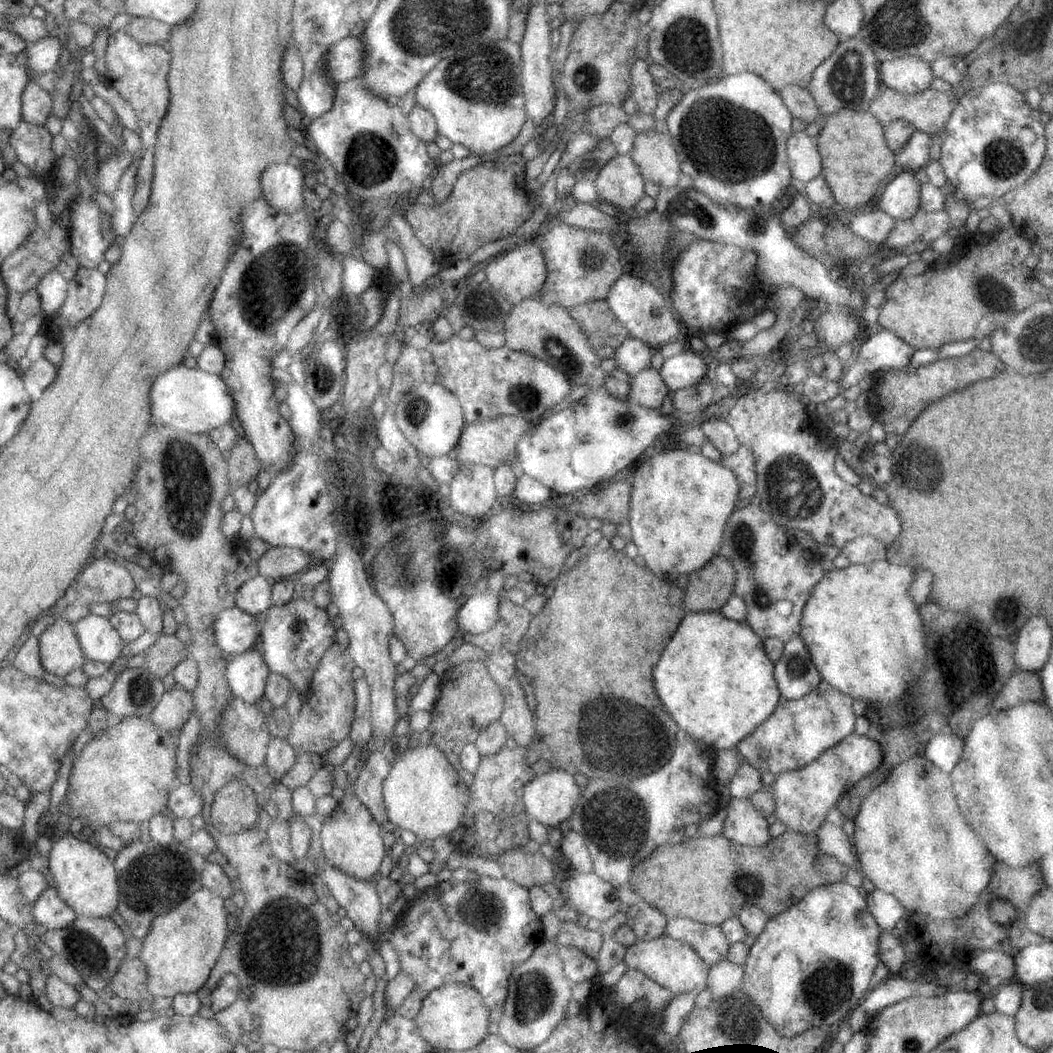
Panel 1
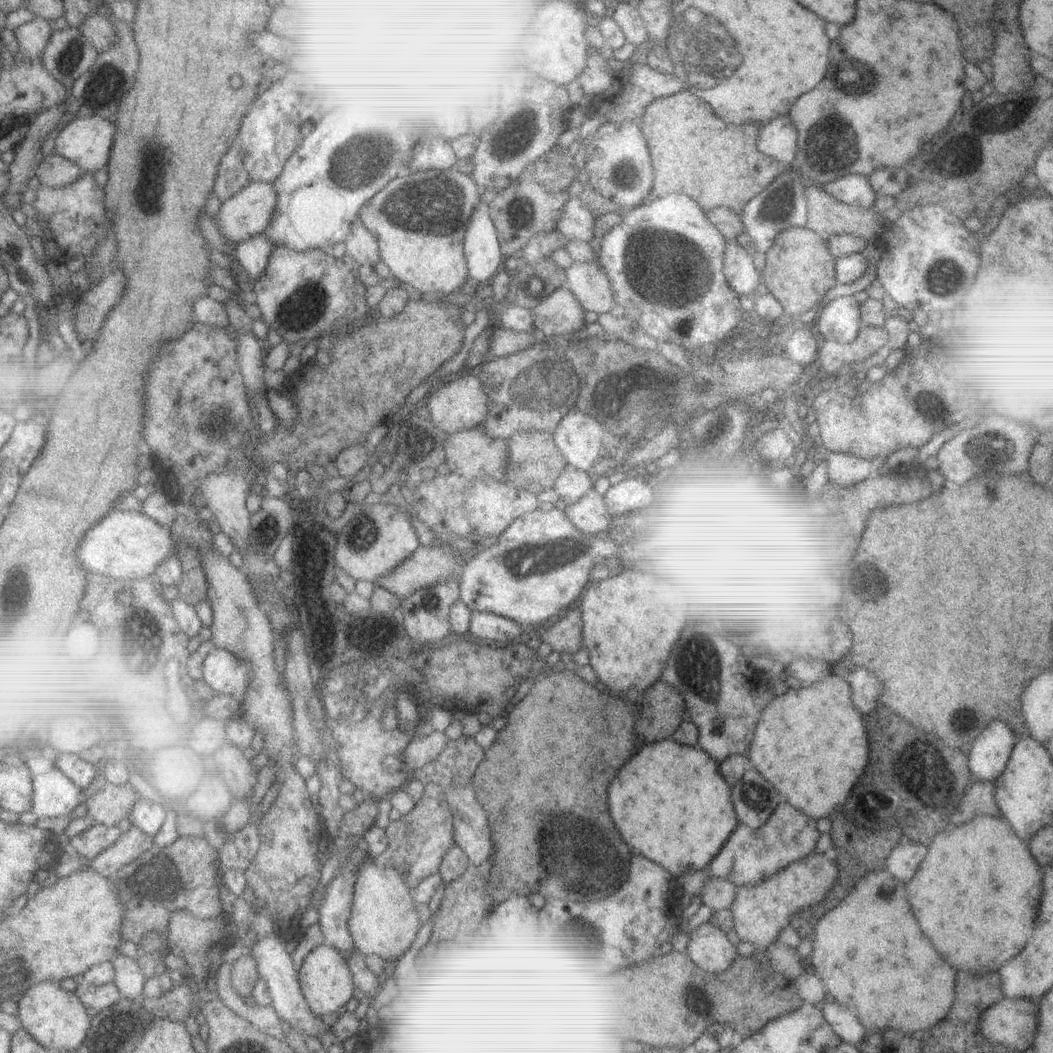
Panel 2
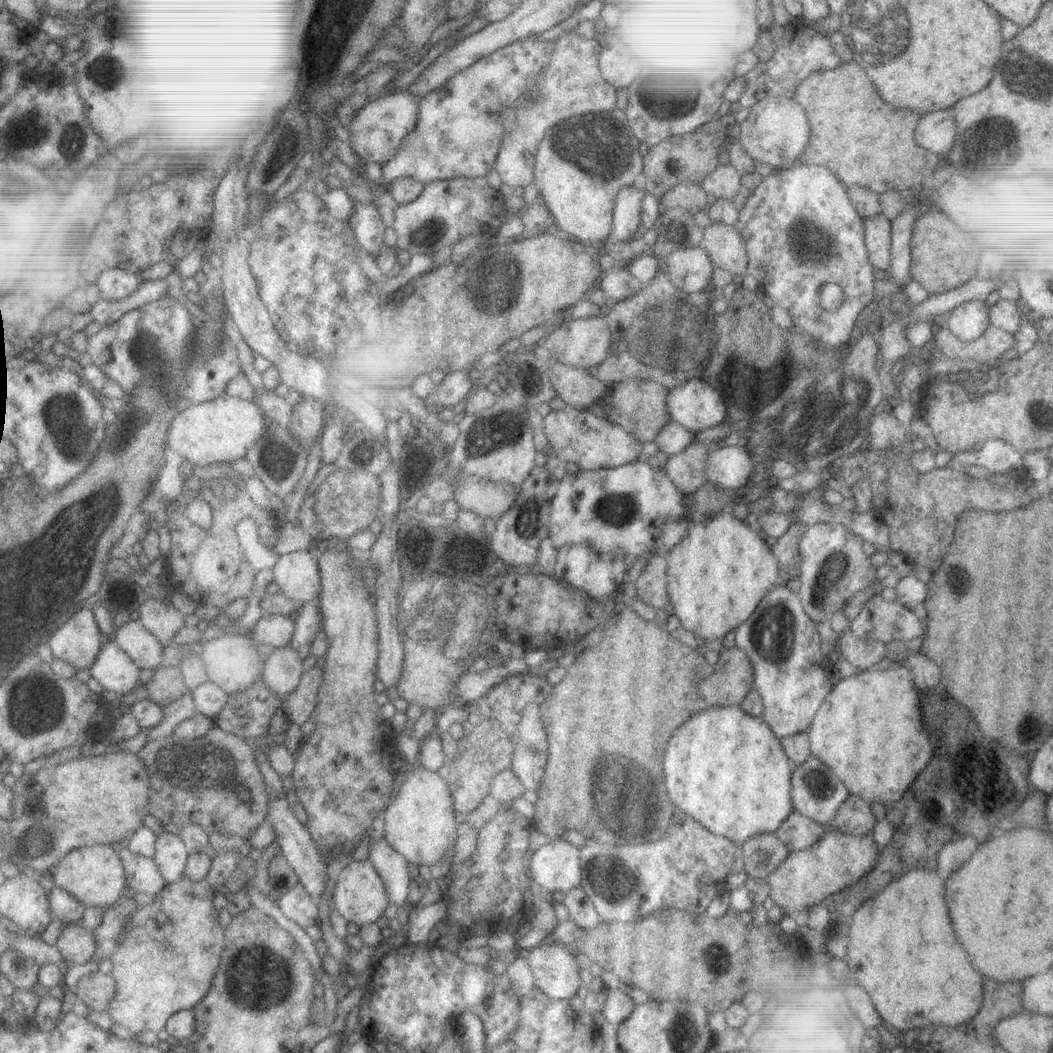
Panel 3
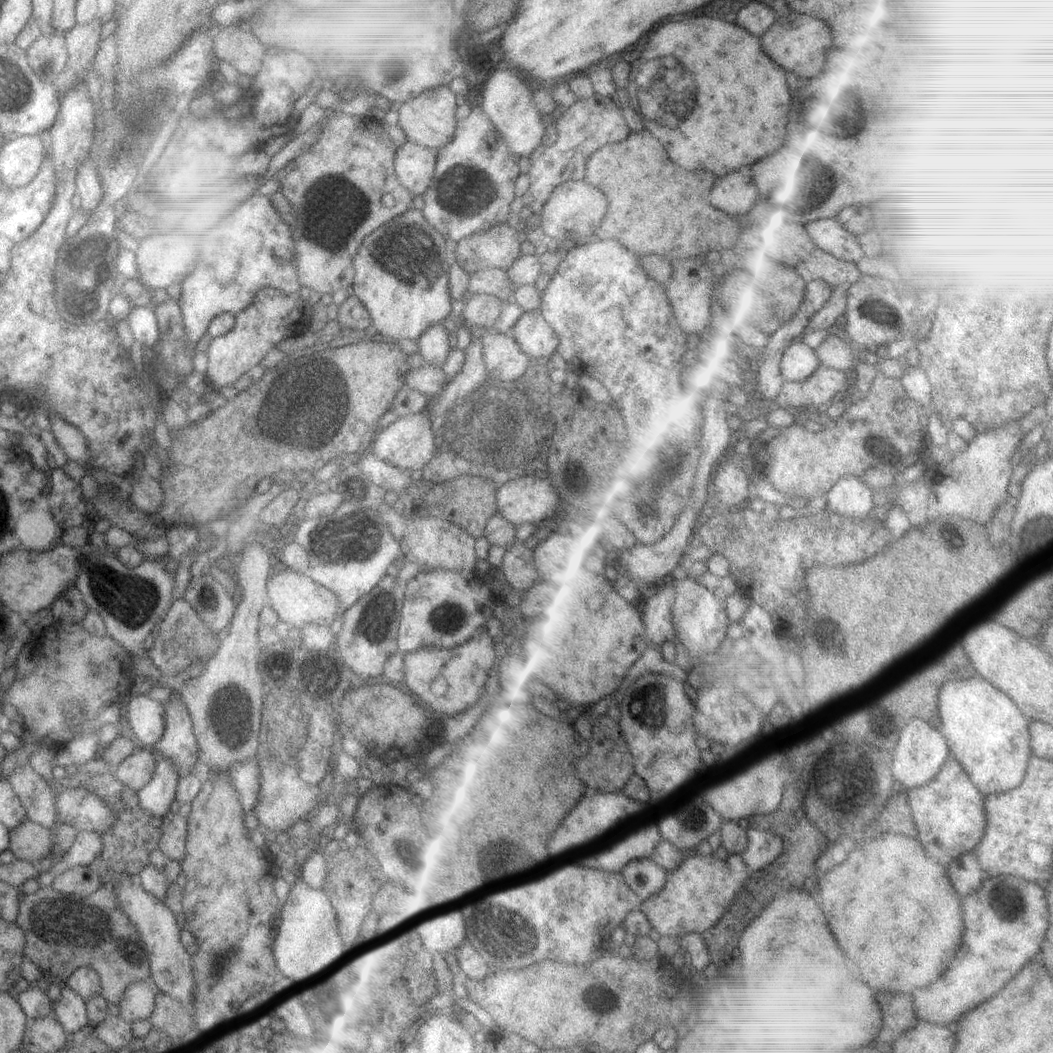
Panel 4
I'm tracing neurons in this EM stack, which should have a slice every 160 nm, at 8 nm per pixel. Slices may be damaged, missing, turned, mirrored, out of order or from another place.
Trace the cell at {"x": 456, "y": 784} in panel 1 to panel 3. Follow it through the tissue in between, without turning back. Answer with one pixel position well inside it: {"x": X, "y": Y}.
{"x": 420, "y": 824}

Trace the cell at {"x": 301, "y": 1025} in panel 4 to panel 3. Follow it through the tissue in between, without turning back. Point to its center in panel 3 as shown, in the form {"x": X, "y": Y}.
{"x": 393, "y": 869}

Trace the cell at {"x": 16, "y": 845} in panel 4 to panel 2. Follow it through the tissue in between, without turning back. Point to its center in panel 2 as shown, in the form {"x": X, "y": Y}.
{"x": 112, "y": 804}

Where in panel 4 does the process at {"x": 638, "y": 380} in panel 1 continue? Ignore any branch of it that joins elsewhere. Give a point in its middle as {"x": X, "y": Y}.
{"x": 518, "y": 570}

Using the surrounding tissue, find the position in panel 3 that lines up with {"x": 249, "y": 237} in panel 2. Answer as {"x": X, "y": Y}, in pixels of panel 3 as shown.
{"x": 405, "y": 147}

